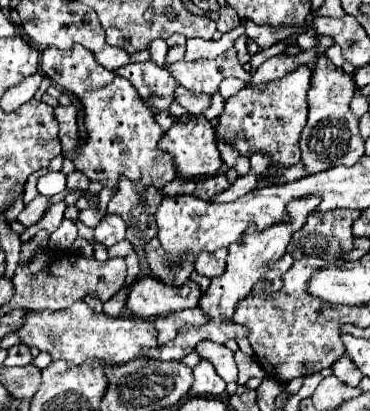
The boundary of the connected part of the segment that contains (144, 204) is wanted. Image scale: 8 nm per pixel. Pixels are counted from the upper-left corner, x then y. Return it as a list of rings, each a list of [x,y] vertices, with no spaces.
[[[120,179],[118,193],[108,203],[108,213],[116,213],[126,221],[126,239],[138,251],[156,235],[154,213],[160,201],[162,193],[156,187],[136,187],[128,179]]]

